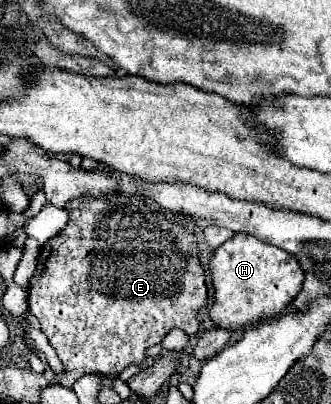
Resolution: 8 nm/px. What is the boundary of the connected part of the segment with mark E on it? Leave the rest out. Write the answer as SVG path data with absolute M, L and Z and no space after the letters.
M114 192L114 194L104 194L102 198L92 198L92 196L80 196L76 200L70 200L70 204L64 206L64 210L68 212L70 220L66 224L66 228L58 234L52 236L44 246L42 252L38 256L38 266L36 272L30 280L28 286L28 308L30 312L40 320L42 332L48 336L52 348L56 350L58 358L62 360L66 372L58 374L60 376L60 384L70 388L82 374L98 374L98 376L118 376L126 366L130 364L140 364L144 360L144 350L148 346L156 346L164 340L164 336L172 330L172 328L180 328L184 330L188 336L194 336L198 332L198 320L196 314L200 308L206 306L208 302L208 288L206 288L206 274L204 268L200 264L200 240L204 240L202 230L182 230L182 222L174 222L164 210L160 208L152 208L146 204L146 200L134 200L122 192Z

